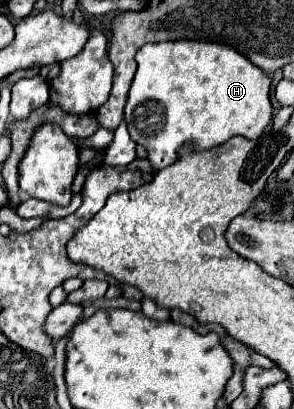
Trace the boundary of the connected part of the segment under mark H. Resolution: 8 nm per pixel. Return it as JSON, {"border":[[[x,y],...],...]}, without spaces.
{"border":[[[162,41],[146,43],[136,53],[136,75],[128,91],[128,103],[124,107],[124,119],[128,123],[130,137],[148,147],[148,161],[154,169],[164,169],[166,165],[180,159],[180,149],[190,145],[192,149],[212,149],[228,139],[242,135],[246,139],[258,139],[272,121],[270,103],[270,79],[268,75],[254,67],[244,55],[226,47],[222,43],[210,41]]]}

